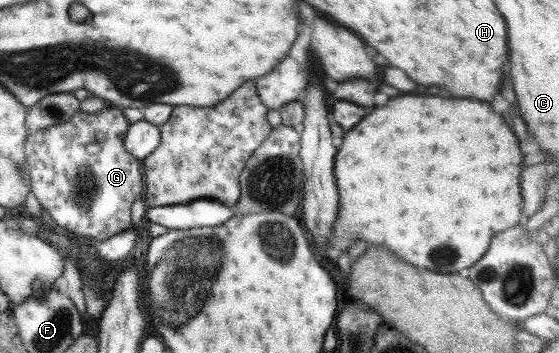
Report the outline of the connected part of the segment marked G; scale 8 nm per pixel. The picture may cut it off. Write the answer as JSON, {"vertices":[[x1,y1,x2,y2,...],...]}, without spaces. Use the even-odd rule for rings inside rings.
{"vertices":[[105,107,102,111,98,113,75,113,70,120,65,123,54,125,42,130,36,130,32,133,30,137,26,138,26,145,24,146,24,155,27,163,27,175,29,179,29,191,38,200,41,209,44,209,48,215,52,218,53,226,69,234,69,236,74,237,78,240,98,243,120,233,121,230,127,230,132,226,130,222,130,205,137,197,142,197,143,191,143,175,141,172,141,162,135,157,132,157,123,147,123,139,125,136,126,128,128,128,128,123,122,116,120,108,116,107]]}

